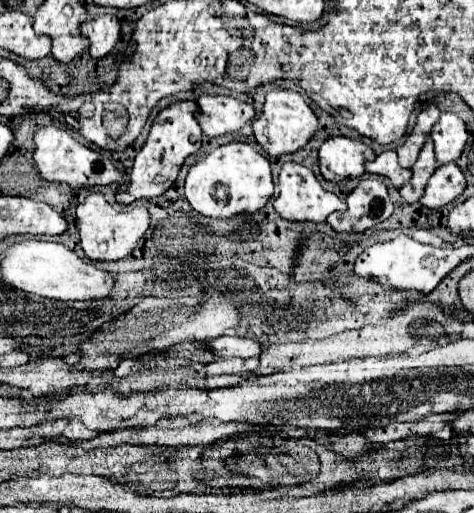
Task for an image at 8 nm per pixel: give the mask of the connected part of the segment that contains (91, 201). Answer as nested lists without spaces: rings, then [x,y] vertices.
[[[90,193],[84,203],[76,207],[80,245],[92,261],[118,261],[126,259],[150,227],[150,215],[146,207],[134,207],[132,211],[116,211],[100,193]]]

